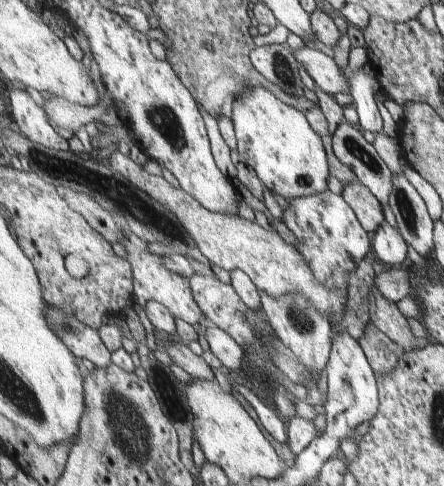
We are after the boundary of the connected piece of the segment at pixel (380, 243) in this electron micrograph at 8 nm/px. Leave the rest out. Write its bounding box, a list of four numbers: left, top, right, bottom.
[372,221,410,268]

